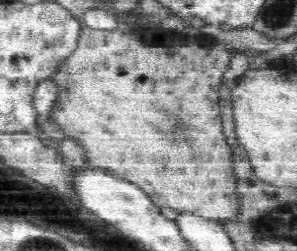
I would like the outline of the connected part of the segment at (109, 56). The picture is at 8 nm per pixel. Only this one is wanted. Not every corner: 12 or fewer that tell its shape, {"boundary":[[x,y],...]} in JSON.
{"boundary":[[82,24],[46,113],[170,206],[242,214],[222,46]]}

